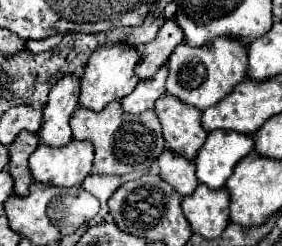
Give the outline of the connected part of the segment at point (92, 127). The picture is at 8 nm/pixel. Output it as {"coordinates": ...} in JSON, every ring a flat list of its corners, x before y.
{"coordinates":[[109,102,101,112,93,112,87,108,77,108,71,118,73,138,75,140,91,140,95,146,93,174,127,174,127,172,149,172,149,166,159,158,165,148,165,140,161,134,161,122,155,110,145,110,143,114,127,114,121,108,121,102]]}

